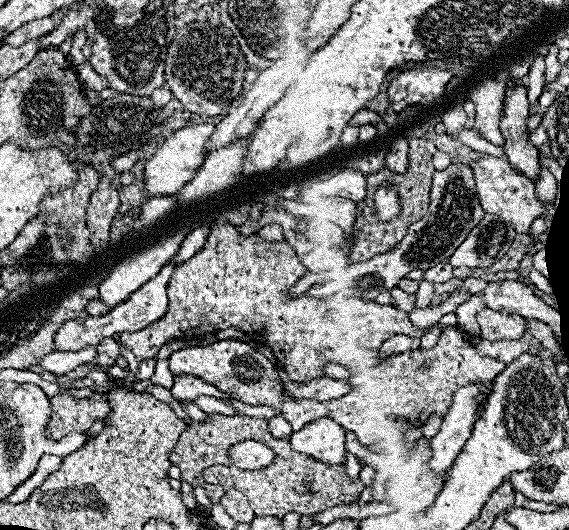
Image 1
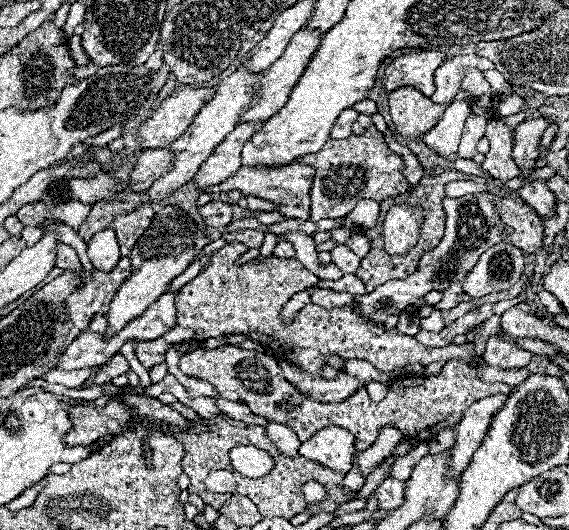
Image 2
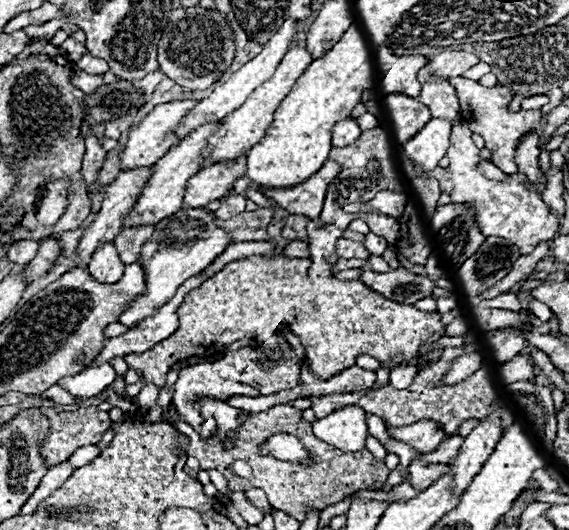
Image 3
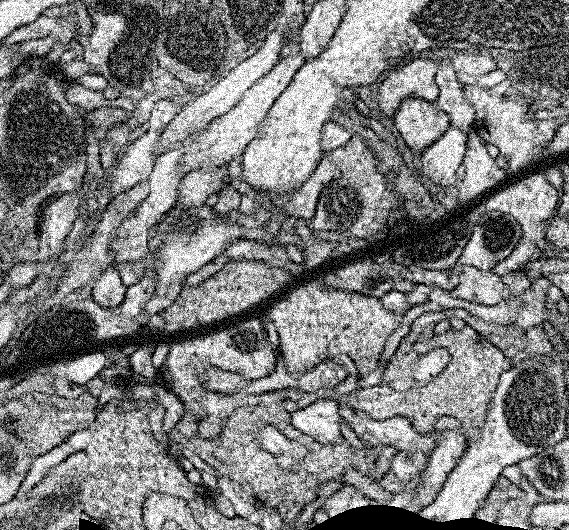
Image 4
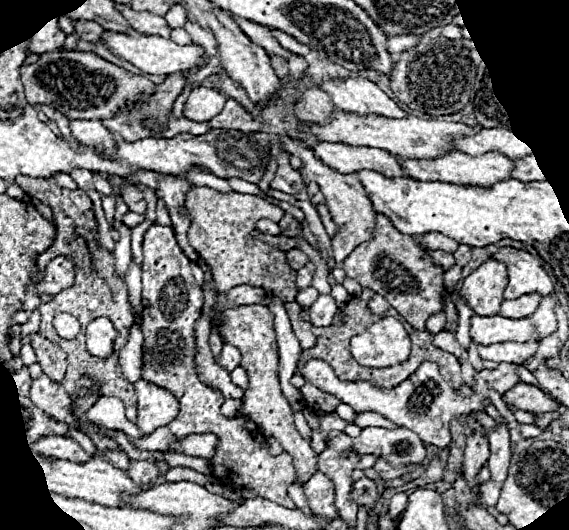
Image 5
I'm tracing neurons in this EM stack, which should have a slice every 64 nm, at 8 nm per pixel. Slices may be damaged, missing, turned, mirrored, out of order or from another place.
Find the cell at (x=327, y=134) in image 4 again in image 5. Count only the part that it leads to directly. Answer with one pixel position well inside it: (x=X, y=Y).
(x=434, y=241)

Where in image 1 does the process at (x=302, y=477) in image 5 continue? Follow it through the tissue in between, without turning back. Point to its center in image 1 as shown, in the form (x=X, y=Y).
(x=246, y=285)

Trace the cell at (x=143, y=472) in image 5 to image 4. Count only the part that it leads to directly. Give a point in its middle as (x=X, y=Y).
(x=408, y=467)

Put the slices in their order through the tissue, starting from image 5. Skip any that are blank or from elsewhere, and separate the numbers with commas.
5, 2, 1, 3, 4

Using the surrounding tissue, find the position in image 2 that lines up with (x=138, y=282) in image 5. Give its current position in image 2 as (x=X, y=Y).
(x=220, y=398)

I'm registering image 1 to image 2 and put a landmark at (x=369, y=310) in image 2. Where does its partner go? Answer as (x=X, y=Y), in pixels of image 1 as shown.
(x=355, y=285)

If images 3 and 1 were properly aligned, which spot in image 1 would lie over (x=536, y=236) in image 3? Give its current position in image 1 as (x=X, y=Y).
(x=530, y=215)

